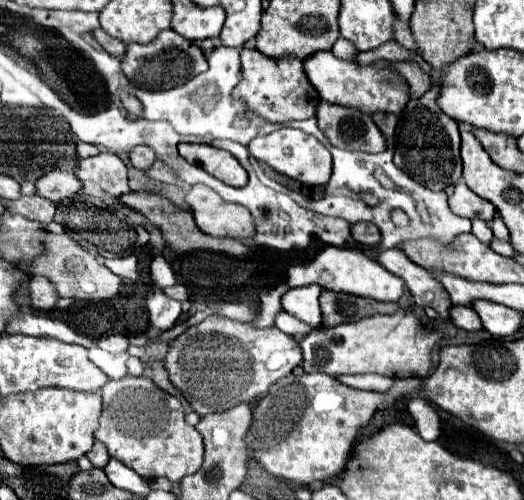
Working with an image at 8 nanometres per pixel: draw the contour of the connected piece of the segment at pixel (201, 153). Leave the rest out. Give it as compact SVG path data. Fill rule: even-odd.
M179 144L179 154L187 162L199 164L211 176L219 178L221 182L227 182L229 186L239 188L239 186L247 184L247 172L225 150L213 148L209 144Z

